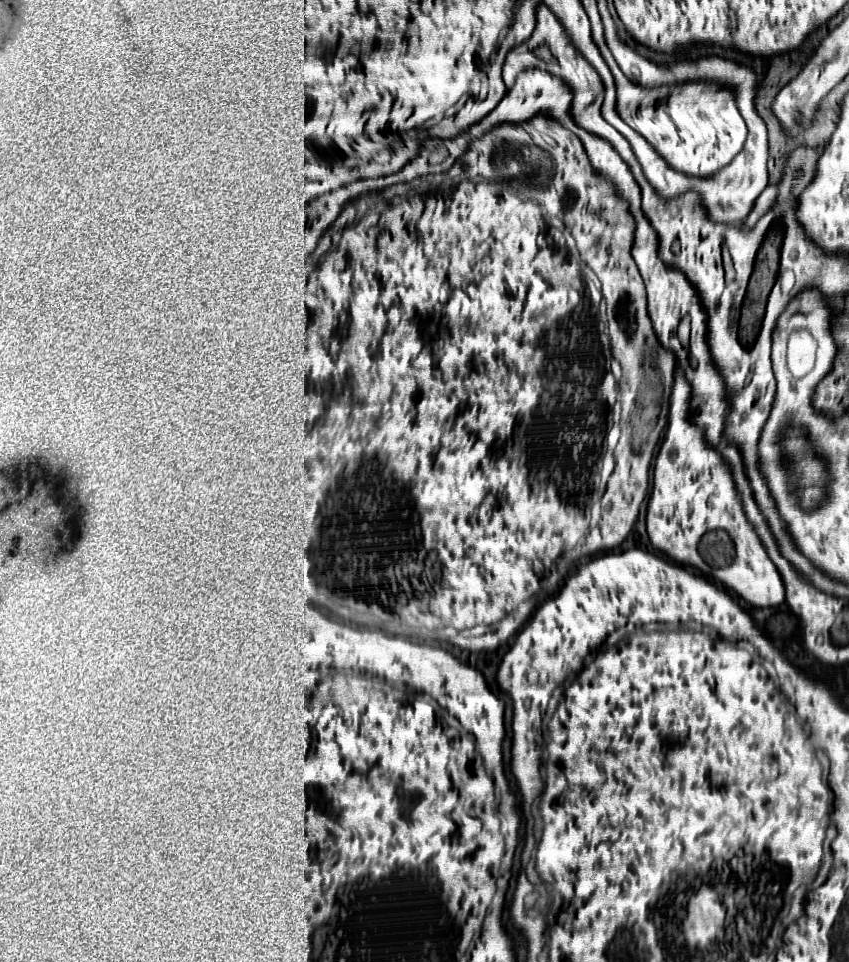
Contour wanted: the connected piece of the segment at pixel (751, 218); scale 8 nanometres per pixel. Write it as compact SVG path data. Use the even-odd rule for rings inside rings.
M766 187L766 191L762 191L762 195L754 201L754 207L752 207L750 215L746 217L746 227L748 227L748 229L754 229L754 225L758 223L758 219L764 217L764 215L774 207L776 193L778 193L776 187Z

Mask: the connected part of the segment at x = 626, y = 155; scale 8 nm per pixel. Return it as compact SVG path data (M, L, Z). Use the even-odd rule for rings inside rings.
M544 5L538 7L538 25L536 25L536 31L534 35L514 47L514 51L510 51L510 55L506 57L506 63L504 63L504 83L508 89L514 87L514 81L516 81L516 75L522 73L522 71L528 71L528 69L540 69L540 71L546 71L554 77L558 77L560 81L564 81L564 85L568 85L572 89L572 105L570 105L570 113L572 113L572 119L578 127L586 129L588 133L608 141L616 151L618 155L622 157L622 161L626 161L626 165L630 167L636 183L640 185L640 191L642 191L642 213L646 219L652 219L654 217L654 211L672 211L672 213L678 213L678 219L708 219L706 213L704 213L704 207L700 207L698 199L672 199L672 201L664 201L664 199L658 199L656 195L652 195L652 189L650 185L644 183L644 175L642 175L642 169L640 169L640 163L636 161L628 141L618 133L614 131L614 127L610 127L610 123L606 123L600 115L600 105L602 105L602 99L604 99L604 87L602 87L602 81L598 79L598 73L586 63L586 59L582 59L582 55L578 55L578 51L574 51L574 45L570 43L566 31L562 31L558 19L554 19L552 11Z

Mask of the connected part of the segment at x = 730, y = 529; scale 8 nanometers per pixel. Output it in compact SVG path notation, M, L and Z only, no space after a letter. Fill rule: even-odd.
M676 375L676 383L670 397L668 429L658 457L655 457L654 483L648 501L646 531L650 543L655 550L662 551L661 554L670 557L671 561L678 565L694 567L704 577L720 581L724 587L732 589L736 595L740 595L754 607L780 605L784 601L782 579L776 573L776 569L770 569L770 561L760 549L756 535L750 531L750 523L742 513L736 490L730 469L724 465L722 457L706 445L702 431L694 431L694 427L686 423L684 383L682 375ZM684 485L688 485L688 489L684 489ZM712 529L724 529L734 543L736 557L728 567L724 567L726 571L718 571L706 565L698 555L698 541Z

